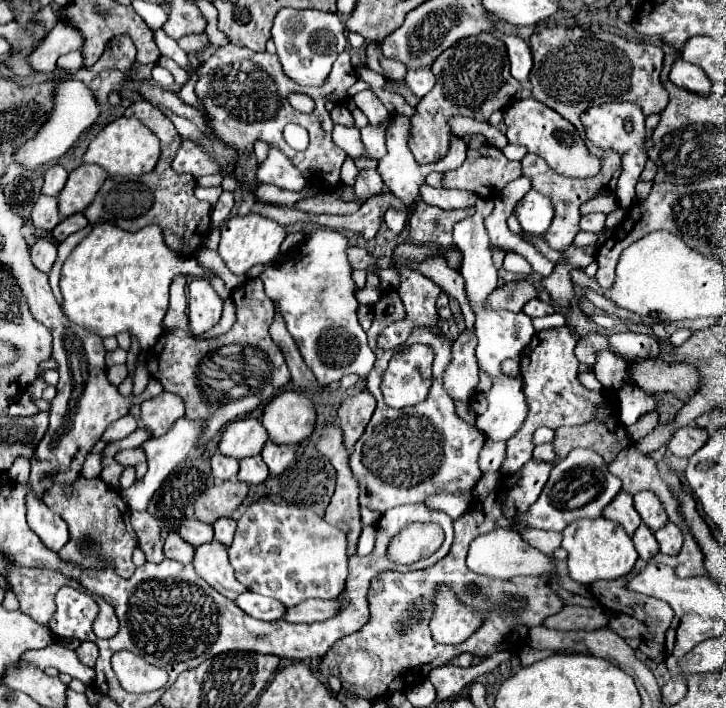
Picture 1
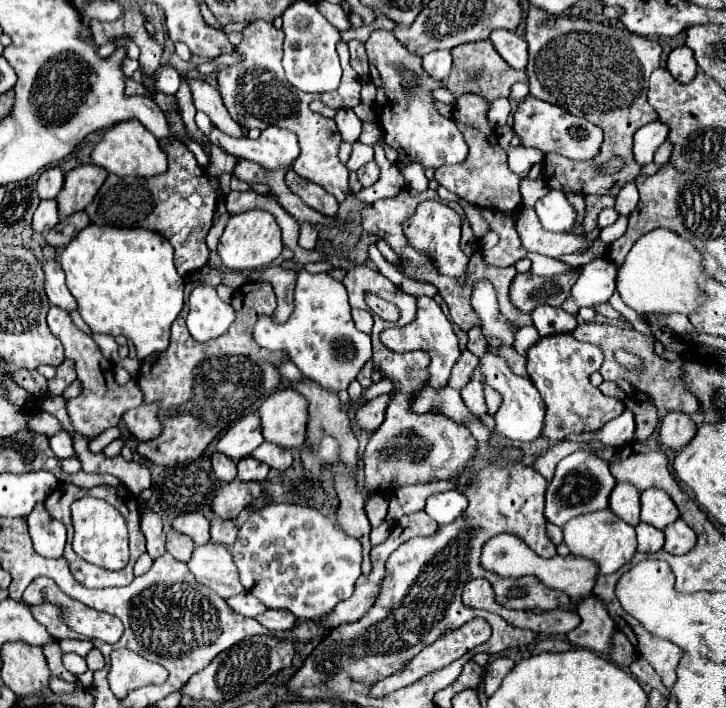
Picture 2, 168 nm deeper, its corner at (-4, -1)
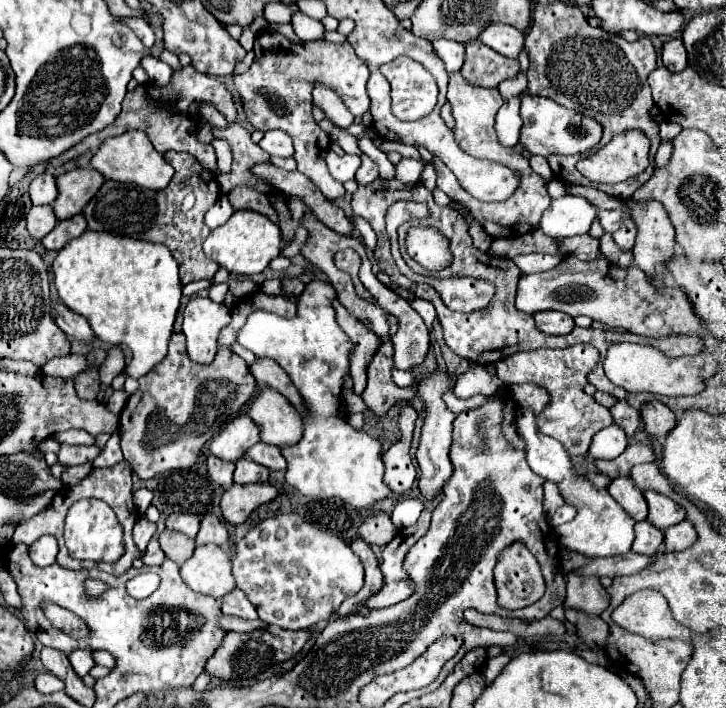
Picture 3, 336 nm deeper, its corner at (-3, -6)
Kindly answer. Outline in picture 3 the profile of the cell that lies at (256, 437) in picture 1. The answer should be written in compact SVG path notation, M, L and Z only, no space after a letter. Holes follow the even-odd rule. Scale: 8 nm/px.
M240 415L234 421L230 421L212 441L210 441L210 453L220 457L222 461L236 463L244 457L244 453L260 441L260 431L252 423L248 415Z

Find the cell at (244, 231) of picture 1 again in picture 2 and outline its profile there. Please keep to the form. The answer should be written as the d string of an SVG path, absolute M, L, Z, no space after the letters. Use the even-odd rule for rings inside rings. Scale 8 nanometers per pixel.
M249 210L235 216L229 216L225 230L219 238L219 256L223 260L223 266L229 270L259 270L263 266L269 266L283 250L281 242L281 228L273 214L265 210Z

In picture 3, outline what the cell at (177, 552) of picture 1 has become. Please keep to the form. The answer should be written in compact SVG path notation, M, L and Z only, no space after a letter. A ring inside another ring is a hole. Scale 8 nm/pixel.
M164 529L160 533L160 547L168 559L172 559L178 565L184 565L186 559L192 557L196 543L192 539L188 539L184 533Z

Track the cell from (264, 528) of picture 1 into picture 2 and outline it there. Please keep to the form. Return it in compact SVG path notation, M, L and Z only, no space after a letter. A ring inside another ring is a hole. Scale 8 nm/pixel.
M271 504L255 510L239 528L231 554L247 592L251 592L267 608L287 610L303 622L327 616L341 600L347 600L353 594L355 582L361 576L361 542L343 534L339 526L309 506Z

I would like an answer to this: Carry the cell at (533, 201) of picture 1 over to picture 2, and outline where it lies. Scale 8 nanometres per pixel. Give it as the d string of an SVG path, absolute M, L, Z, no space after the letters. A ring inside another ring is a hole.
M551 190L545 198L537 200L535 210L537 210L537 216L539 216L545 230L569 232L575 228L577 212L567 202L567 198L561 190Z

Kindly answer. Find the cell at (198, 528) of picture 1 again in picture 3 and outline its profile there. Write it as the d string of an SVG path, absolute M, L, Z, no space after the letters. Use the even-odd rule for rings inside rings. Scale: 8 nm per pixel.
M174 513L166 519L166 527L172 531L180 531L180 533L188 535L190 539L194 539L196 531L200 529L200 519L196 515L190 515L190 513L180 513L180 515Z

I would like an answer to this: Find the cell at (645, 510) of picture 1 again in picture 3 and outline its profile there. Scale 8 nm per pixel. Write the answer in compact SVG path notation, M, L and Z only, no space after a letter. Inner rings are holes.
M644 491L644 499L648 503L648 521L662 531L686 519L686 511L662 493Z

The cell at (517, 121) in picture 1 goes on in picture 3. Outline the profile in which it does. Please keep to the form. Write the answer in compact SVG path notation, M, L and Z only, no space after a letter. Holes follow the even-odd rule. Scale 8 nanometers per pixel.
M524 95L520 105L520 117L524 121L520 143L530 155L576 155L586 153L588 149L596 147L600 143L600 125L598 123L582 123L582 117L552 99L546 97L532 97Z

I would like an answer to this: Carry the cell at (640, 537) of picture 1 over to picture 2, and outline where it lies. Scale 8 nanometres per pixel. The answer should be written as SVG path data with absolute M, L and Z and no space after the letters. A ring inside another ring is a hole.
M639 522L637 524L637 540L639 540L639 552L657 552L663 548L665 534L663 534L663 530L659 530L651 524Z

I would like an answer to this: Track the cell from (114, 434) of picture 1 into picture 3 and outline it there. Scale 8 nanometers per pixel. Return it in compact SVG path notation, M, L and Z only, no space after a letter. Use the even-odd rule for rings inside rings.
M70 429L70 431L58 433L54 439L60 443L70 443L70 445L94 445L94 441L96 441L92 435L88 435L86 431L80 431L80 429Z

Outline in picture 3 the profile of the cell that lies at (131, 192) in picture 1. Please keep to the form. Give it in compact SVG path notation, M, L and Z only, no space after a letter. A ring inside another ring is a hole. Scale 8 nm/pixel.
M168 151L164 157L176 169L166 189L150 191L150 189L128 187L118 181L106 181L82 211L88 221L88 229L166 245L172 257L180 265L182 285L190 281L198 281L198 279L212 279L218 269L218 263L204 255L202 243L210 235L210 229L204 223L204 213L220 197L216 175L206 171L198 163L198 159L188 153Z

